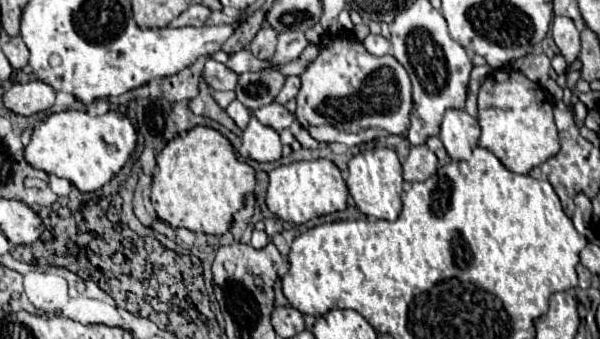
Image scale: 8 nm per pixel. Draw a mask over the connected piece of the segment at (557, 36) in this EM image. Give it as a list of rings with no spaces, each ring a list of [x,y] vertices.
[[[556,16],[552,24],[552,36],[556,46],[560,48],[562,56],[568,64],[572,64],[580,54],[580,34],[574,26],[574,22],[566,16]]]

